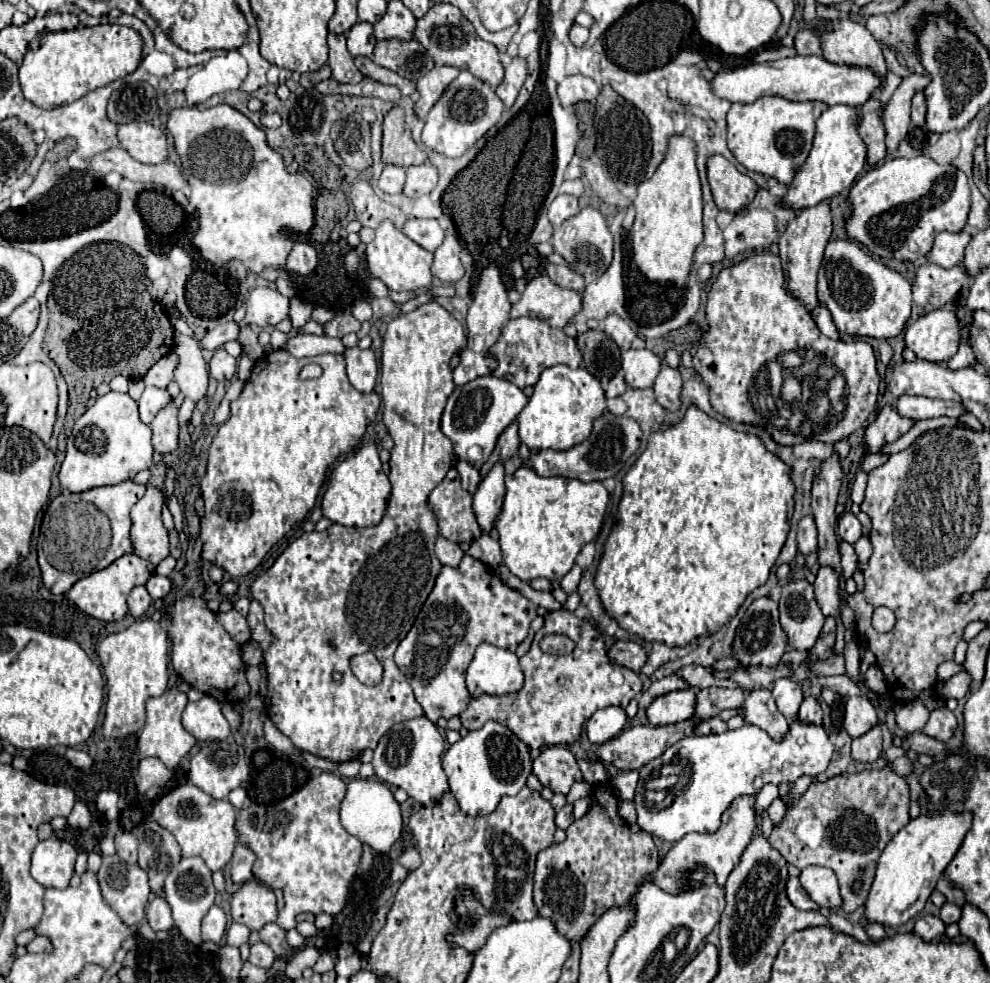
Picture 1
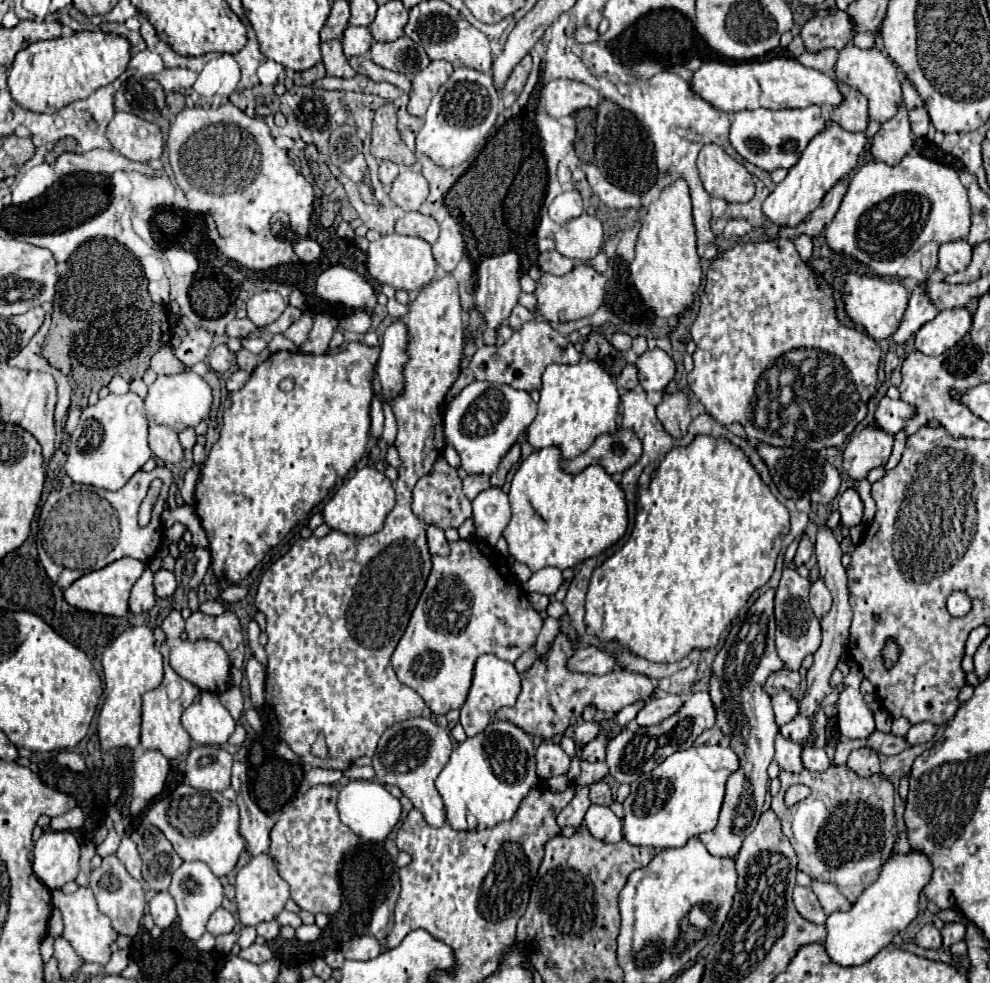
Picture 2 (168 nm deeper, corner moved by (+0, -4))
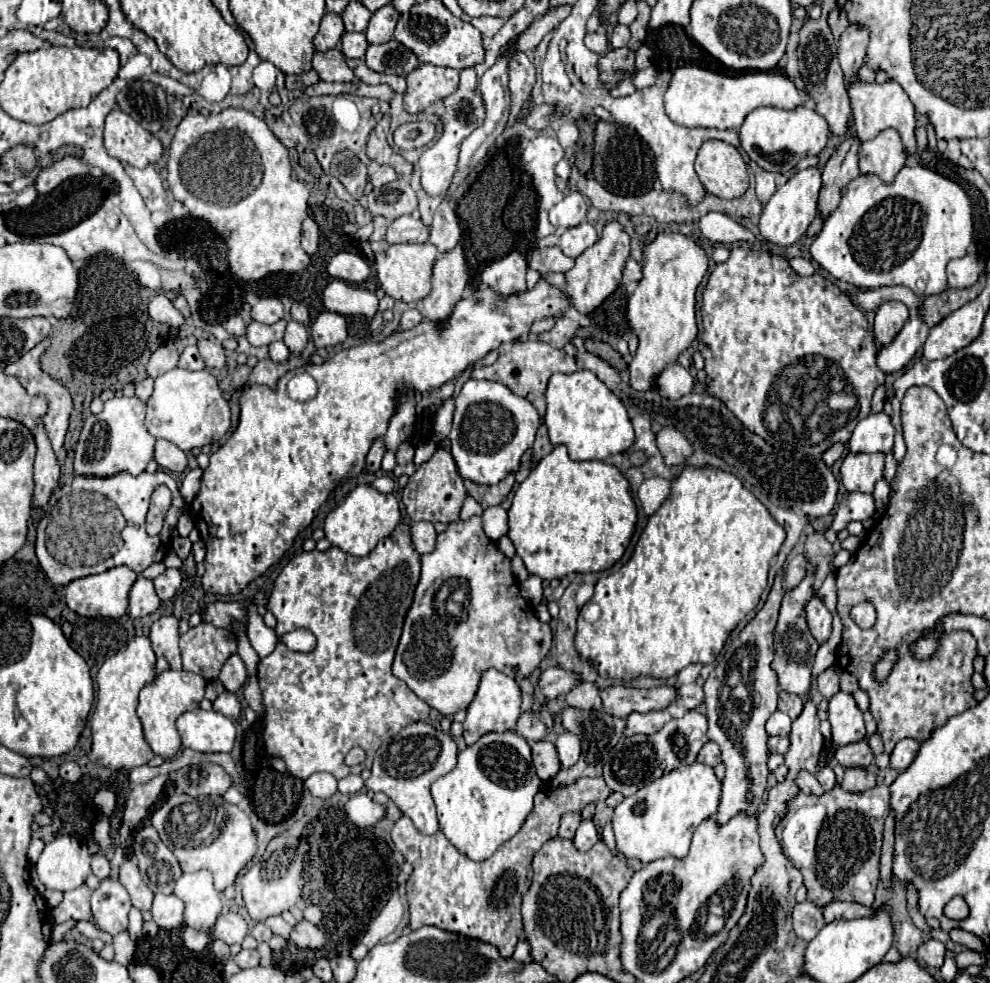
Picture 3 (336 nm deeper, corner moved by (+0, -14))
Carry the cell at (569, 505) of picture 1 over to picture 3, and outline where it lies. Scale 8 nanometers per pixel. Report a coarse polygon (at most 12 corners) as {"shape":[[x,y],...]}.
{"shape":[[556,445],[520,483],[508,537],[552,581],[610,569],[630,483]]}

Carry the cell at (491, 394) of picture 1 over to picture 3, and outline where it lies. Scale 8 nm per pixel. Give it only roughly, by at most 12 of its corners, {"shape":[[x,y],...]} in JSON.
{"shape":[[468,379],[448,435],[464,479],[496,485],[532,447],[532,403]]}

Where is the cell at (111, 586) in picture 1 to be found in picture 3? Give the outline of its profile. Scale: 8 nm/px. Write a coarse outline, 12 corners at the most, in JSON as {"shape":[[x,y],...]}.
{"shape":[[112,567],[66,585],[66,603],[84,617],[118,619],[136,573]]}

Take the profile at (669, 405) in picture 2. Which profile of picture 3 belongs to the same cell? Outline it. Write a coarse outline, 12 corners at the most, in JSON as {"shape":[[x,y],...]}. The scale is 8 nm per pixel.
{"shape":[[674,427],[656,435],[668,467],[684,465],[692,455],[688,439]]}

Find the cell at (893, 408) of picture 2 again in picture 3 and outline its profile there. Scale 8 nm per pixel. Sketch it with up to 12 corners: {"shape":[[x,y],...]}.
{"shape":[[886,413],[856,425],[848,453],[890,453],[894,427]]}

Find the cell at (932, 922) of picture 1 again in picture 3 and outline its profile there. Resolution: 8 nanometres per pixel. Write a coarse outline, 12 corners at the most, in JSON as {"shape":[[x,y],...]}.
{"shape":[[930,939],[920,945],[918,957],[928,967],[942,967],[946,947]]}

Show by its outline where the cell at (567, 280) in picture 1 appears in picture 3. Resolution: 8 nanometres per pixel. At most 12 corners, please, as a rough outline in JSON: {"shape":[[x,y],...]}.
{"shape":[[536,247],[528,265],[546,273],[566,273],[574,261],[560,247]]}

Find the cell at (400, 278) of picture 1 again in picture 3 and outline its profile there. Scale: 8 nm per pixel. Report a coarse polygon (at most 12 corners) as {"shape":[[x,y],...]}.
{"shape":[[426,243],[390,245],[374,267],[384,293],[416,303],[432,291],[440,253]]}

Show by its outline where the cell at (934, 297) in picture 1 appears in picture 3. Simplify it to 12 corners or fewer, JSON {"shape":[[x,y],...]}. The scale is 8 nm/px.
{"shape":[[918,311],[896,339],[882,347],[876,365],[884,373],[904,369],[924,345],[928,325]]}

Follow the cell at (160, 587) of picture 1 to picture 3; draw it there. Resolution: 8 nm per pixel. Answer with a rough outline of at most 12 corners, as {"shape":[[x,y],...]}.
{"shape":[[166,569],[154,579],[162,601],[174,597],[182,585],[178,569]]}

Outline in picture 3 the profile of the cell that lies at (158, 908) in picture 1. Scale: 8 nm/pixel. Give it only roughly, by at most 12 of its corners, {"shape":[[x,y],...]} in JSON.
{"shape":[[156,893],[152,917],[162,929],[184,923],[184,901]]}

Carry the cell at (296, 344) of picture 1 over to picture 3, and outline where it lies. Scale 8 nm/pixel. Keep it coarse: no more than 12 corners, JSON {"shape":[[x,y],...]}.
{"shape":[[322,311],[310,329],[316,347],[334,347],[348,335],[346,317]]}

